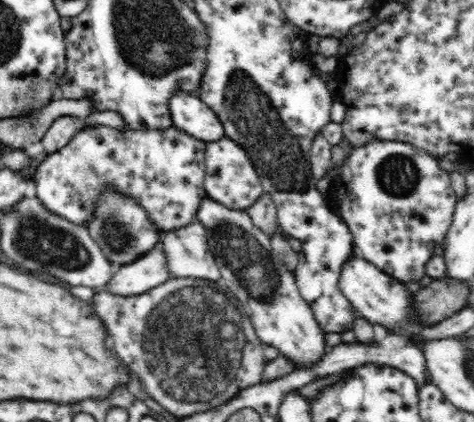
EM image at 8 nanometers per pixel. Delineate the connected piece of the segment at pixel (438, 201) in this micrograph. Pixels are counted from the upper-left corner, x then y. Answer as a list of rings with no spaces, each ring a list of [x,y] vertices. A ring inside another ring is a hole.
[[[373,140],[367,142],[365,145],[351,149],[343,165],[340,167],[339,181],[335,183],[332,191],[335,192],[335,197],[339,199],[339,216],[347,224],[347,227],[351,232],[354,255],[365,258],[367,261],[375,264],[383,273],[405,283],[408,281],[418,281],[426,275],[426,261],[429,261],[429,258],[434,256],[434,246],[437,243],[441,244],[445,239],[458,201],[458,197],[455,195],[453,188],[451,188],[451,182],[449,181],[448,165],[446,165],[442,160],[429,155],[425,150],[421,150],[414,145],[400,141]]]

